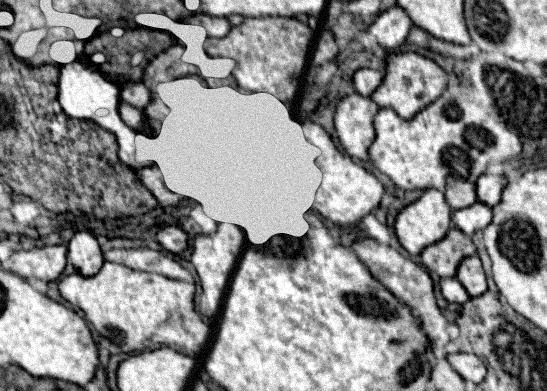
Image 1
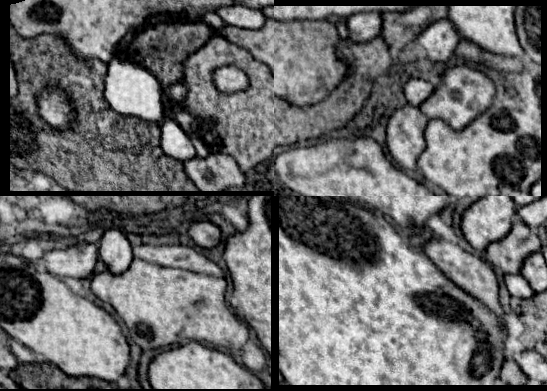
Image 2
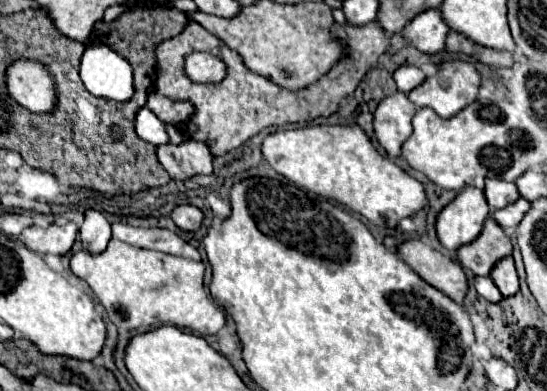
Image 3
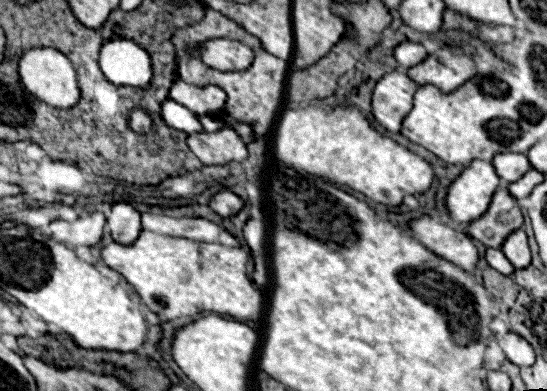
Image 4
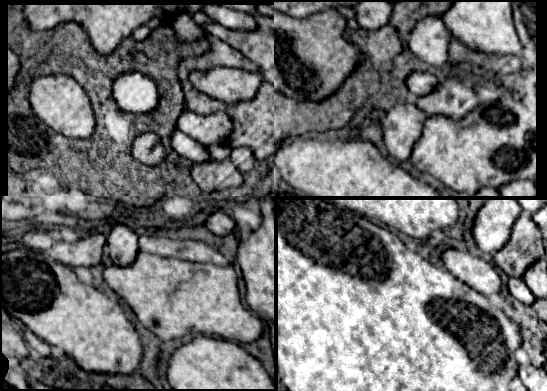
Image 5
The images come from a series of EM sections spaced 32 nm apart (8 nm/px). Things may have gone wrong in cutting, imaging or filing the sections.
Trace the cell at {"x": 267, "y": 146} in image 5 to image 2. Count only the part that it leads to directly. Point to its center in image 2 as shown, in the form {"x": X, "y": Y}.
{"x": 249, "y": 126}

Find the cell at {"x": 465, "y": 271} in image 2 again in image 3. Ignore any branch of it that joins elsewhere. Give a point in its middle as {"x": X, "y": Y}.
{"x": 443, "y": 275}

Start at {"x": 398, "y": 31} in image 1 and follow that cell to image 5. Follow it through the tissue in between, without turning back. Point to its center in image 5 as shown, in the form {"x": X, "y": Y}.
{"x": 430, "y": 39}

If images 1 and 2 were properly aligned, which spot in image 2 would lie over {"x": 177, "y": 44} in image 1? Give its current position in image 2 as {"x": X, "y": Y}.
{"x": 217, "y": 36}

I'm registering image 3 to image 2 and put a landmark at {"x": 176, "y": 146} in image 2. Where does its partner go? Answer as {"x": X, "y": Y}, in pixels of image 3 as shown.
{"x": 148, "y": 131}

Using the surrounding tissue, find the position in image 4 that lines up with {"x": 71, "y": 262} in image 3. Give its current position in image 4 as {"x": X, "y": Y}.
{"x": 102, "y": 253}

